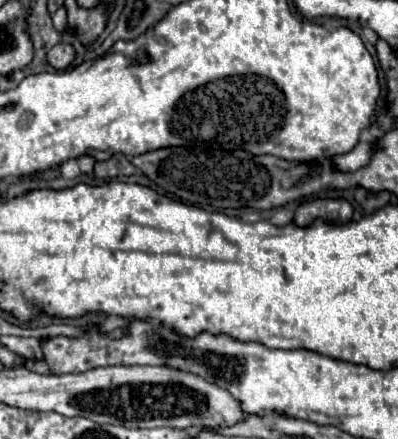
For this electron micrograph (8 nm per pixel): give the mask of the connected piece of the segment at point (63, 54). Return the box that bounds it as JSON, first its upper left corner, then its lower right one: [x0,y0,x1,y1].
[47,42,75,70]

